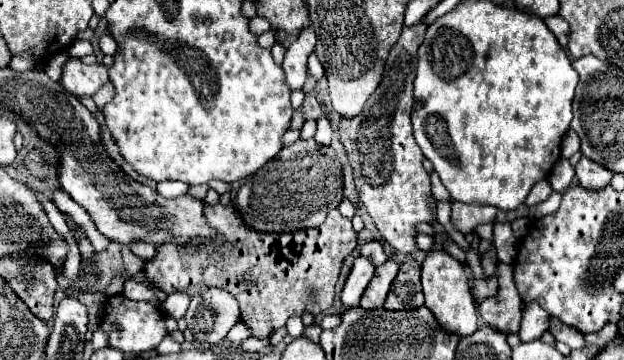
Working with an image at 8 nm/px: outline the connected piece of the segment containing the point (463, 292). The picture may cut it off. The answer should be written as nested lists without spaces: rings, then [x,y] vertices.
[[[431,251],[421,265],[421,283],[425,295],[425,307],[431,309],[439,327],[459,337],[473,335],[477,331],[477,305],[469,291],[469,279],[461,269],[461,263],[445,251]]]

